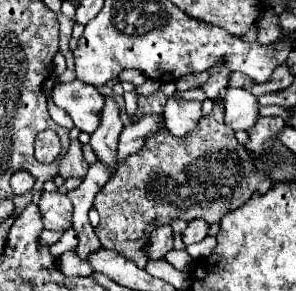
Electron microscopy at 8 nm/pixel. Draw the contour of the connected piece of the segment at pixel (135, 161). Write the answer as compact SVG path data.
M214 99L212 113L208 117L202 117L192 133L174 137L168 129L162 129L144 143L140 153L134 153L120 161L114 177L96 195L94 207L100 215L100 225L94 229L94 233L104 247L132 259L140 269L144 269L148 259L142 249L156 227L168 225L174 219L202 219L206 223L218 223L228 211L238 209L254 193L266 193L270 187L270 179L250 165L248 151L236 141L234 131L224 123L224 103L220 99Z

